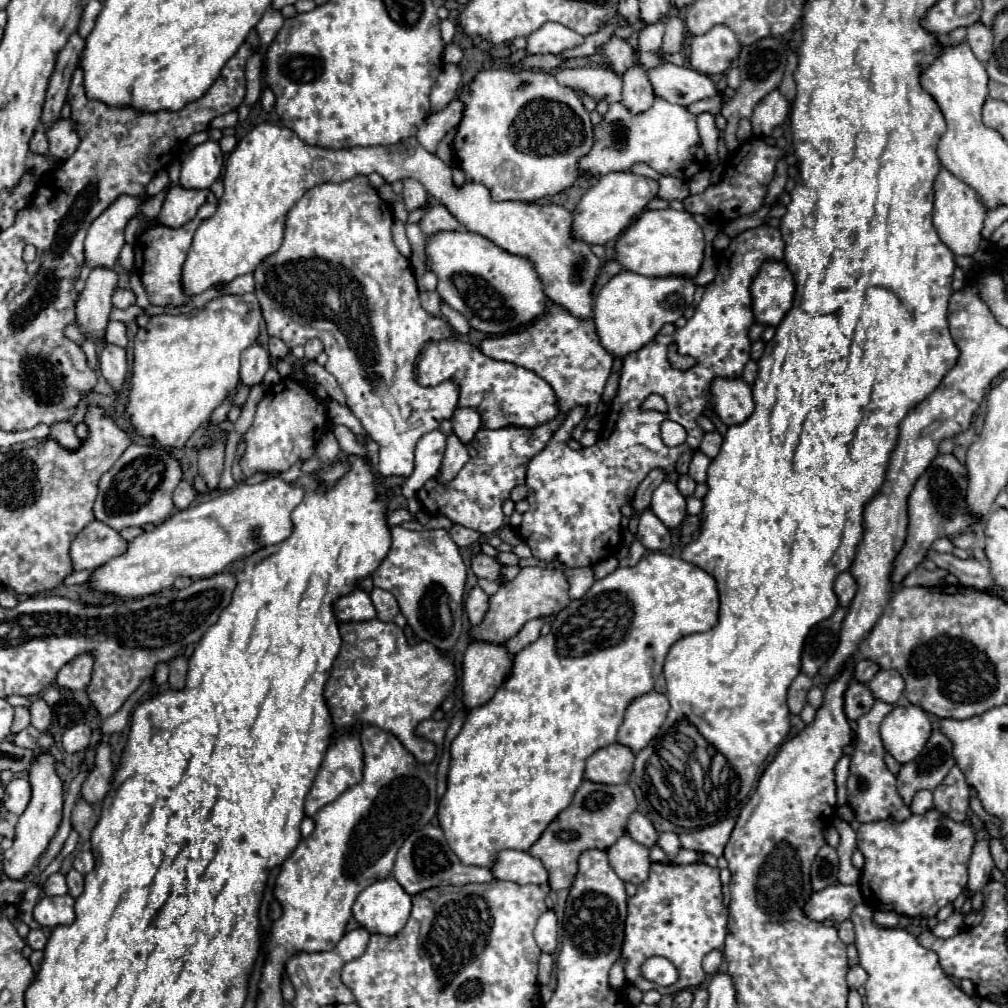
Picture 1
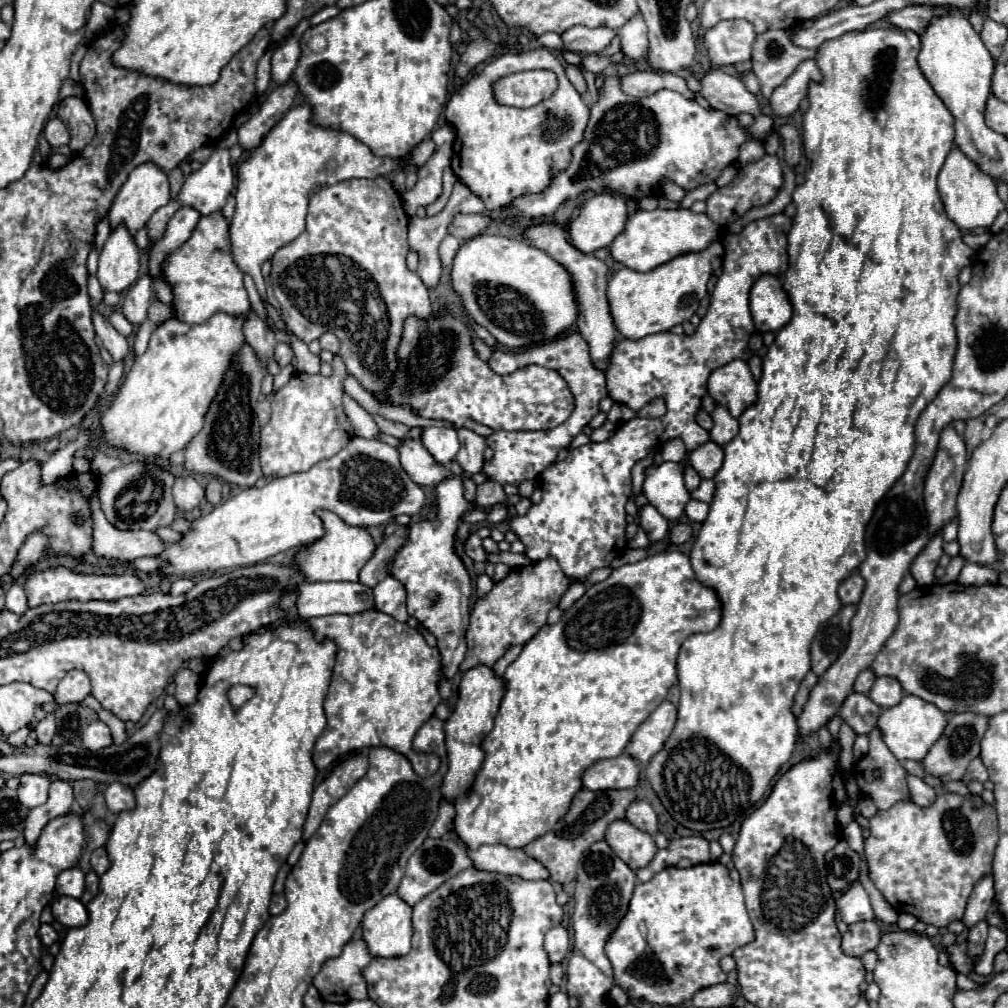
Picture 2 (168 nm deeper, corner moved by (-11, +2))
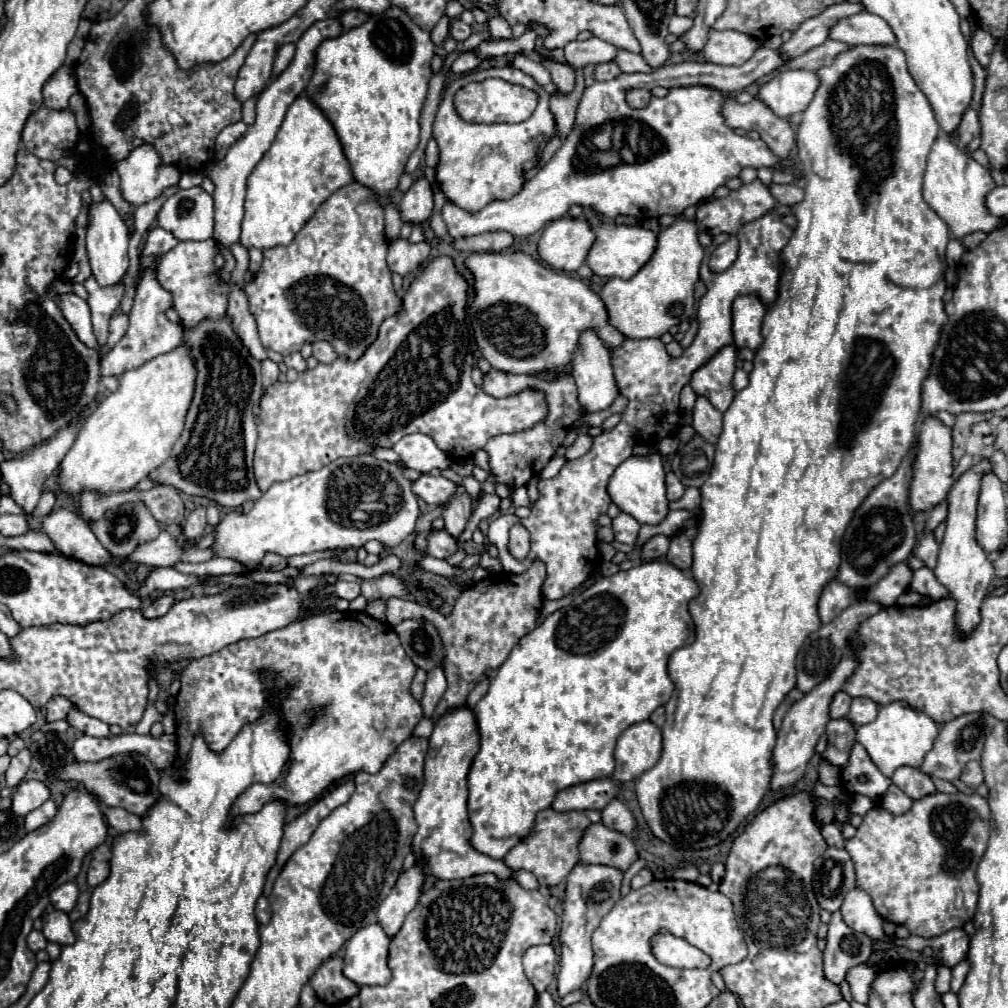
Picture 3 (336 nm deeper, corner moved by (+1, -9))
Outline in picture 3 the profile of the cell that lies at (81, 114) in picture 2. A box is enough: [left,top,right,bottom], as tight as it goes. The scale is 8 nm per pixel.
[43,66,77,110]

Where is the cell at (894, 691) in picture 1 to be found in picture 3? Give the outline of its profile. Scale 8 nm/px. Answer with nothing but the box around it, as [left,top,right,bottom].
[849,698,879,726]

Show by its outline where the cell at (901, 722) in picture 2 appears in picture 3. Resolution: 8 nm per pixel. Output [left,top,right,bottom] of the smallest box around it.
[857,702,937,776]

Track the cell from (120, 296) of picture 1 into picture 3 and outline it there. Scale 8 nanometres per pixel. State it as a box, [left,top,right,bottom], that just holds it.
[107,312,129,348]

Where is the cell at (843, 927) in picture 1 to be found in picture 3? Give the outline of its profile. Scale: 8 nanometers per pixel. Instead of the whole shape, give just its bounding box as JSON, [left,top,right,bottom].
[823,912,873,984]

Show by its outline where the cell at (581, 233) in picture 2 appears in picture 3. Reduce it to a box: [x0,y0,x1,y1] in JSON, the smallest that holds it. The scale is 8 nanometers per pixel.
[539,218,595,270]

